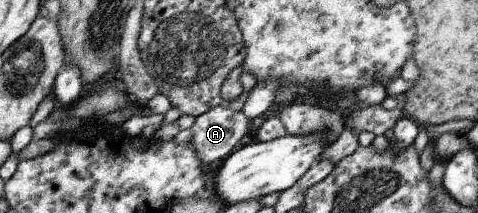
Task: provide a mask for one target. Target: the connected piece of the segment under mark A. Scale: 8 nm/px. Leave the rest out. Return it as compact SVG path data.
M214 107L192 125L194 151L202 163L213 164L232 155L242 139L251 136L251 121L241 110Z

